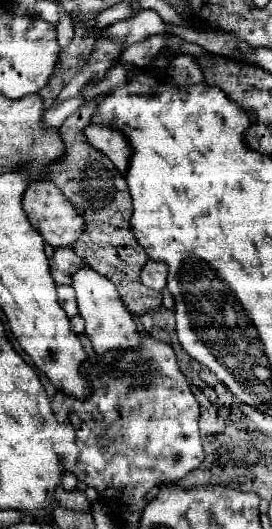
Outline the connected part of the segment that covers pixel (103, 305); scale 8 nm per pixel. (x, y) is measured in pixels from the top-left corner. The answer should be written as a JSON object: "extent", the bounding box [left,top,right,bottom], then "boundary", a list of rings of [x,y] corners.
{"extent":[73,268,141,354],"boundary":[[[83,268],[73,276],[73,288],[77,292],[77,304],[79,304],[79,314],[85,320],[85,336],[91,340],[91,346],[97,354],[105,354],[109,350],[135,350],[141,348],[141,334],[137,330],[137,322],[121,302],[121,296],[99,272],[93,268]]]}

